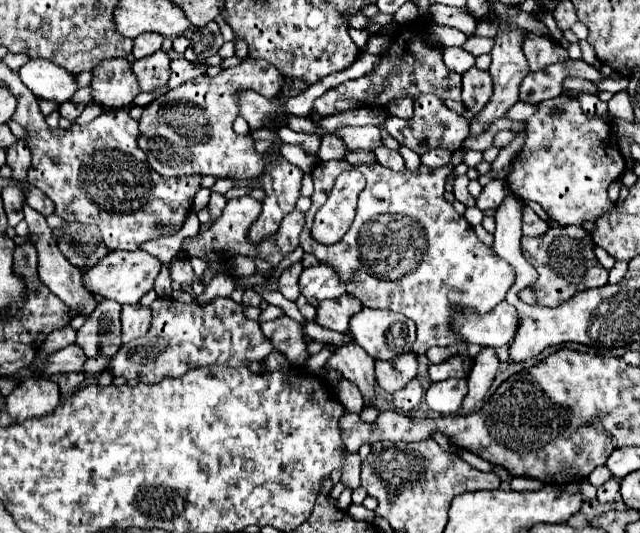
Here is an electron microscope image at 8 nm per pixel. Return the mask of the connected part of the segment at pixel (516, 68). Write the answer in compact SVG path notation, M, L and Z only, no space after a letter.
M512 29L512 31L498 31L498 35L494 37L494 47L490 51L492 55L492 65L488 69L488 73L492 75L492 81L494 81L494 95L492 99L486 103L486 107L472 119L470 123L470 135L480 135L484 131L488 131L488 127L506 115L506 111L518 101L516 95L518 95L518 87L520 87L520 81L524 79L524 75L530 73L530 67L528 63L524 61L524 53L522 53L522 41L524 41L526 33L520 31L520 29Z

